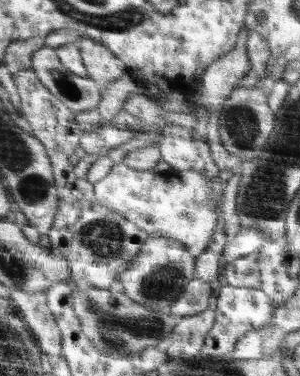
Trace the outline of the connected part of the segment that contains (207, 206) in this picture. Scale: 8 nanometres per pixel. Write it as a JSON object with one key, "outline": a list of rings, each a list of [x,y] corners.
{"outline":[[[125,162],[115,164],[108,175],[93,184],[97,199],[116,213],[117,217],[126,218],[142,228],[153,238],[172,238],[184,244],[187,250],[196,258],[205,253],[210,239],[221,224],[221,195],[223,194],[222,181],[218,176],[206,176],[196,170],[178,171],[170,169],[166,174],[156,174],[154,170],[142,171],[135,167],[128,167]]]}

